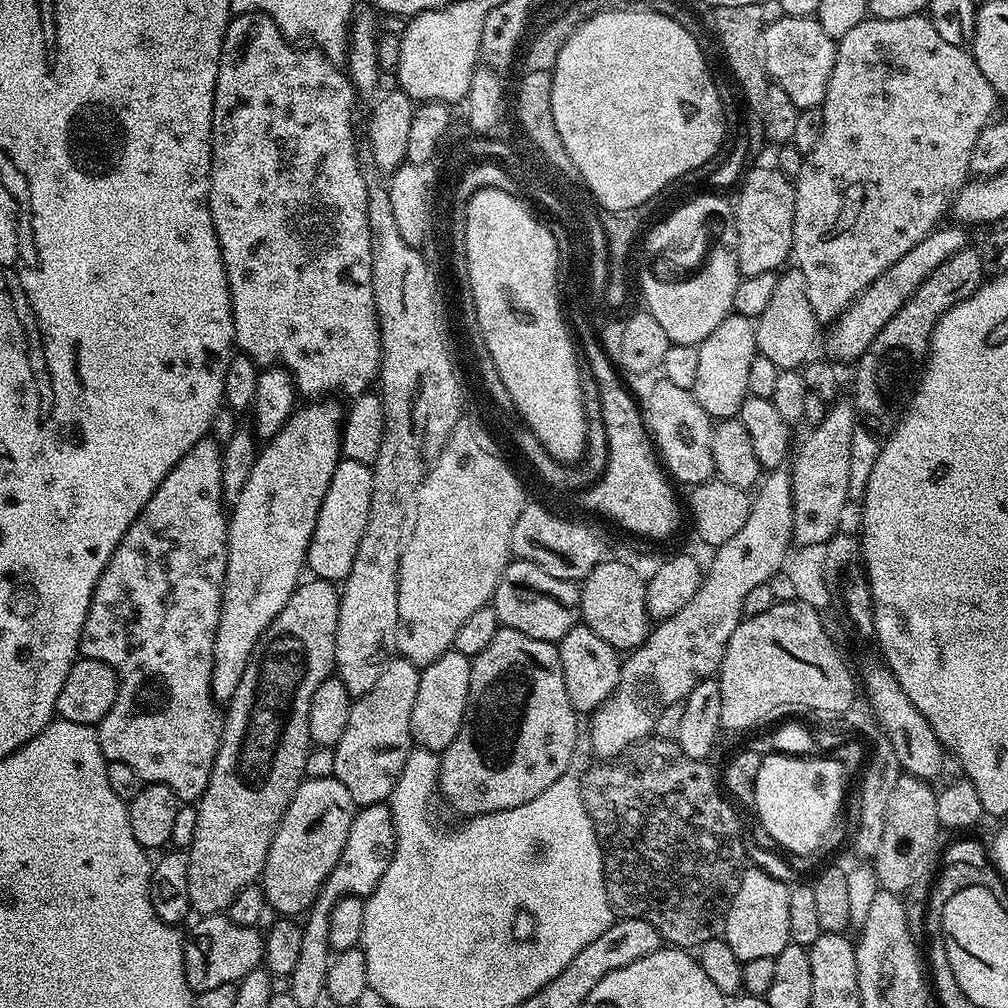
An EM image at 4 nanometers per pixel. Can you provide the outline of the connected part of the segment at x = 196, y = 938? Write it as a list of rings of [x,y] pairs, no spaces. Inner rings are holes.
[[[227,914],[201,916],[184,936],[184,969],[186,982],[193,993],[215,990],[218,986],[237,985],[246,974],[261,967],[264,958],[264,936],[259,927],[238,926]]]

